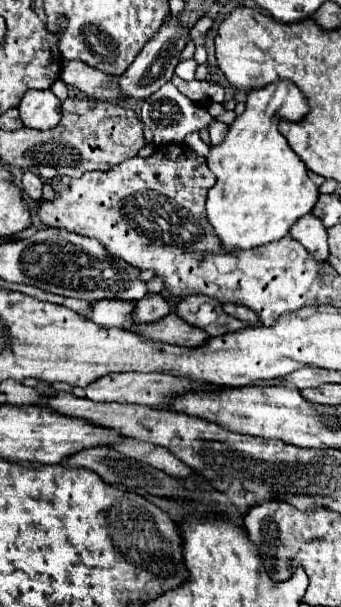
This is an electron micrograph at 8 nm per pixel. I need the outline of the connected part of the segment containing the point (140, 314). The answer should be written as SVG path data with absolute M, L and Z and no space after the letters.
M152 295L152 297L144 297L142 301L136 303L136 321L138 323L156 323L162 317L166 317L170 313L170 305L162 295Z

